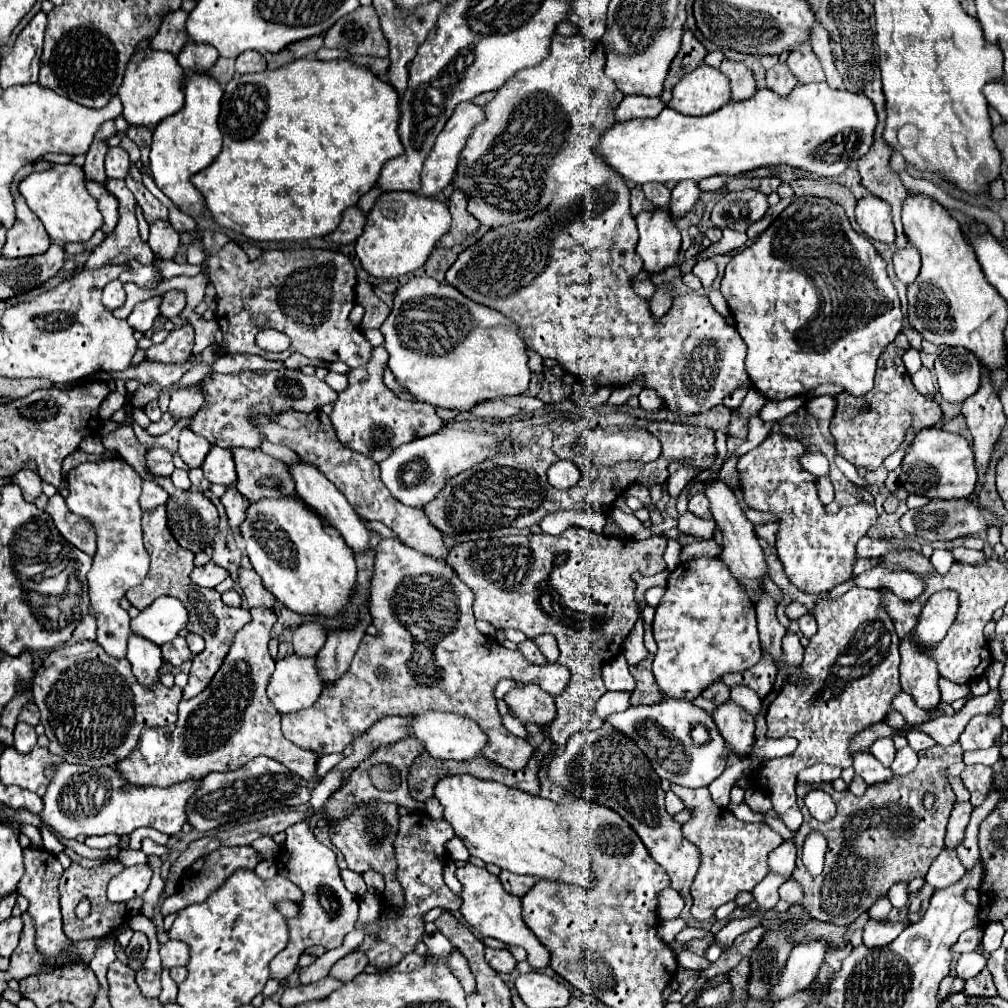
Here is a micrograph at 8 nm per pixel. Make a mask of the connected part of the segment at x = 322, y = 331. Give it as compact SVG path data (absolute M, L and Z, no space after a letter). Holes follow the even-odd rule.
M229 242L209 258L213 286L217 286L215 320L223 332L223 354L257 354L267 360L285 360L291 352L301 352L307 358L325 362L345 362L349 368L359 368L371 360L373 346L349 322L349 312L355 304L355 268L351 260L337 250L269 250L257 260L249 260L241 246ZM263 328L277 328L289 334L291 348L285 352L267 352L257 346L255 336Z

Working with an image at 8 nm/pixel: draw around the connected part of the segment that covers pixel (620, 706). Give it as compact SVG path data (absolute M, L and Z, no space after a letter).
M607 692L601 696L597 702L597 714L601 718L613 714L613 712L623 712L631 706L631 692Z

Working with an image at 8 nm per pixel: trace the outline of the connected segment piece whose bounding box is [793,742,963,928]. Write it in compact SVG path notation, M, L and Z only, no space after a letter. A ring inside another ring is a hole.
M959 742L951 744L951 746L941 746L935 744L929 750L921 750L919 752L919 764L913 772L909 772L907 776L893 776L891 782L885 784L873 784L867 788L867 792L863 796L855 796L849 790L837 792L833 790L833 786L829 782L819 782L815 784L815 788L825 790L827 794L831 794L831 798L837 804L837 814L831 822L819 822L815 818L811 818L811 814L807 812L805 804L803 804L803 796L809 792L809 788L813 788L807 782L797 782L797 804L803 812L803 824L795 834L795 846L797 846L797 868L793 872L793 880L801 882L803 886L803 900L801 904L805 906L805 910L821 922L829 922L835 926L851 926L863 912L867 912L871 908L871 904L875 904L875 900L879 900L879 896L885 896L889 892L889 888L893 884L899 882L911 882L913 878L925 878L933 858L943 850L945 846L945 828L947 828L947 820L955 802L955 794L947 782L947 776L941 772L943 768L947 768L953 762L963 762L963 748L959 748ZM925 794L933 794L935 796L935 804L933 808L925 808L923 806L923 798ZM811 830L819 830L827 842L827 854L825 854L825 868L819 876L811 876L807 872L807 868L801 862L801 846L805 836Z

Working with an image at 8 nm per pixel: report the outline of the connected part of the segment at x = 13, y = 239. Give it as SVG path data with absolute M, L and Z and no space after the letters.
M17 196L15 208L17 208L17 220L13 228L7 232L7 244L3 248L3 256L21 258L21 256L43 254L51 244L51 238L47 236L43 224L27 208L21 196Z

